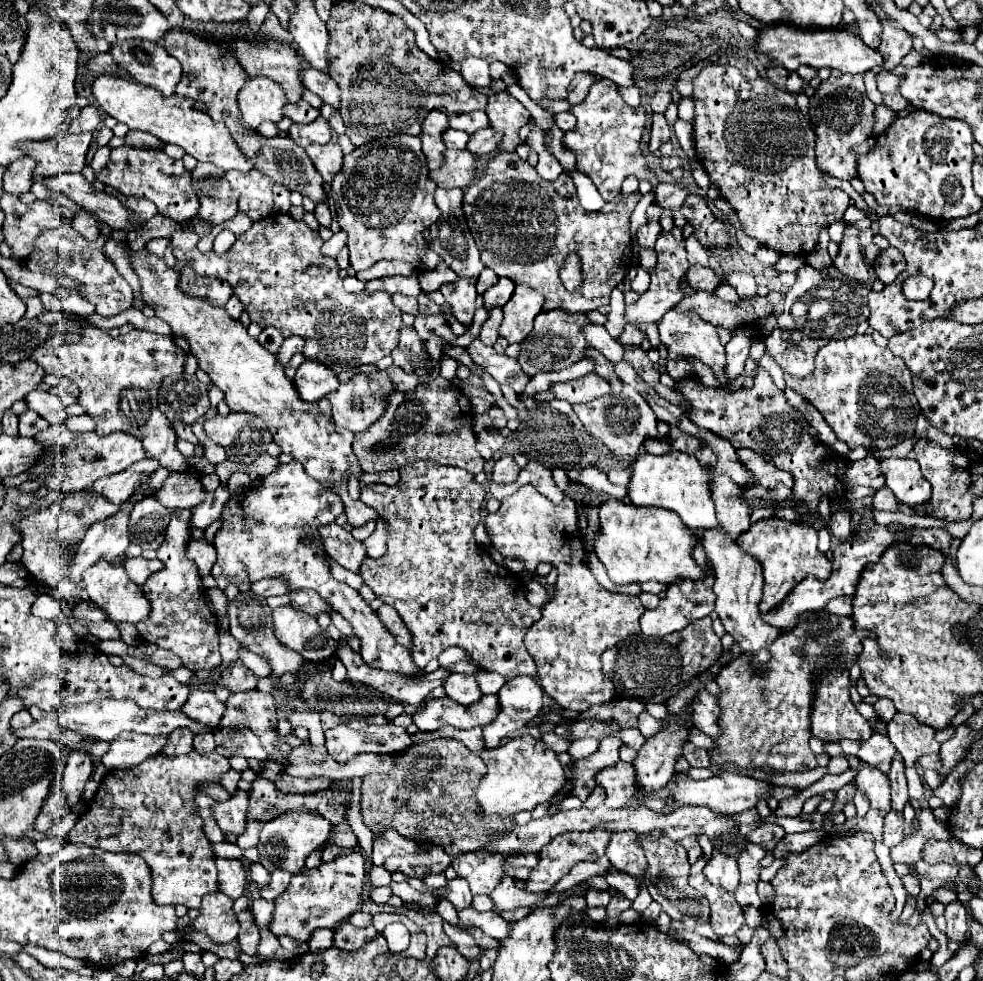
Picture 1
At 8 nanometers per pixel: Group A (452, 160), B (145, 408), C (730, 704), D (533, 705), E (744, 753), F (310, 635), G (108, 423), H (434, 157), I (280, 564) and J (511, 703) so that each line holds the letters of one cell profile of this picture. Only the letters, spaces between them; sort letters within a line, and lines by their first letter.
A
B G
C E
D J
F
H
I

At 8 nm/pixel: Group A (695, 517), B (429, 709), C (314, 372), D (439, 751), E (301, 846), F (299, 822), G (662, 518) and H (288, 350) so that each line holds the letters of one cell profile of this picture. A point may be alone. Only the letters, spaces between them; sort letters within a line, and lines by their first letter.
A
B
C
D
E F
G
H

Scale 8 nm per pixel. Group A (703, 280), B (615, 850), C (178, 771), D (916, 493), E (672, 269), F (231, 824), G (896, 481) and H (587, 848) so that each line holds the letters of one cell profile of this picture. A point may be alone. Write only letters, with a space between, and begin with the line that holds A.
A
B
C
D G
E
F
H

